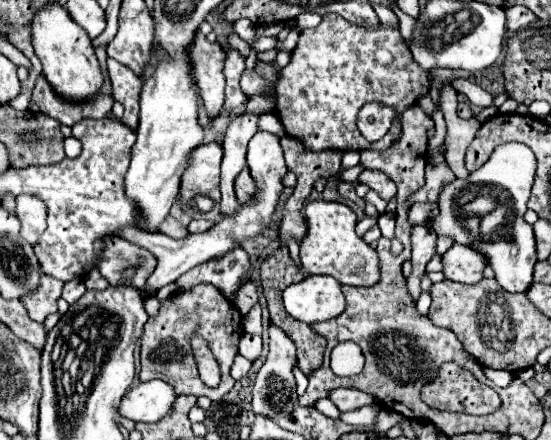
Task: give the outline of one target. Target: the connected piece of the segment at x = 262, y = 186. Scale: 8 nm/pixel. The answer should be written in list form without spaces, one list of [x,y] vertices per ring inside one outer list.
[[[256,132],[248,144],[248,154],[246,154],[246,162],[248,162],[248,168],[250,168],[250,174],[254,176],[254,184],[256,184],[256,192],[254,196],[246,202],[246,204],[240,204],[232,214],[226,214],[220,222],[216,222],[210,230],[202,232],[202,234],[190,234],[182,240],[174,240],[166,234],[150,234],[150,232],[142,232],[138,228],[130,228],[130,226],[124,226],[118,236],[132,242],[132,244],[138,244],[146,250],[150,250],[156,258],[158,258],[158,266],[154,270],[154,274],[150,276],[148,280],[148,286],[142,290],[144,296],[148,294],[154,294],[158,288],[170,284],[170,282],[176,282],[178,276],[182,276],[184,272],[188,272],[190,268],[198,266],[198,264],[204,264],[212,258],[222,258],[226,256],[228,252],[232,252],[234,248],[242,246],[246,240],[250,238],[256,238],[258,234],[262,234],[268,224],[272,222],[274,218],[274,212],[276,212],[276,206],[278,206],[278,200],[282,196],[282,190],[284,190],[284,184],[282,184],[282,178],[286,176],[286,164],[284,164],[284,156],[282,156],[282,148],[280,148],[280,138],[270,134],[270,132]]]

